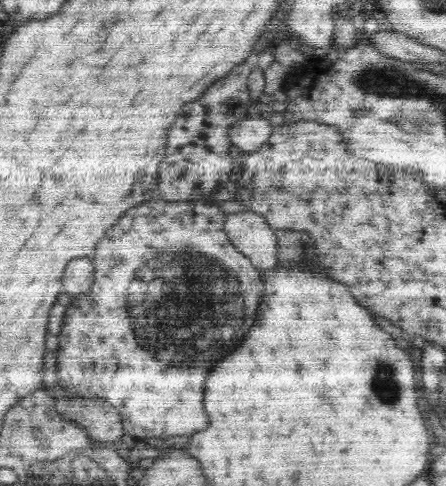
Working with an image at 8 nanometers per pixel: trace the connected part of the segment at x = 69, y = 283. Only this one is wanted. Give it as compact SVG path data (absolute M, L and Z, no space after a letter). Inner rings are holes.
M76 258L74 262L68 262L64 276L62 276L62 284L64 284L64 292L72 294L73 297L88 294L90 288L94 286L95 264L93 258Z

